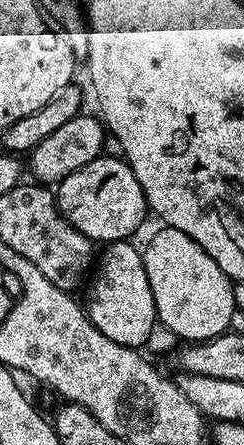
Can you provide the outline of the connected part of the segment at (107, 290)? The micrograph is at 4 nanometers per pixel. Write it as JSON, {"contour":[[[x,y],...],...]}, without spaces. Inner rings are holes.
{"contour":[[[129,239],[112,240],[103,247],[106,248],[103,252],[101,249],[96,260],[96,271],[88,284],[90,293],[84,299],[84,307],[100,334],[112,338],[112,342],[120,346],[141,349],[157,321],[158,311],[146,267],[142,264],[142,252],[139,245],[137,248],[130,243],[134,242]]]}

